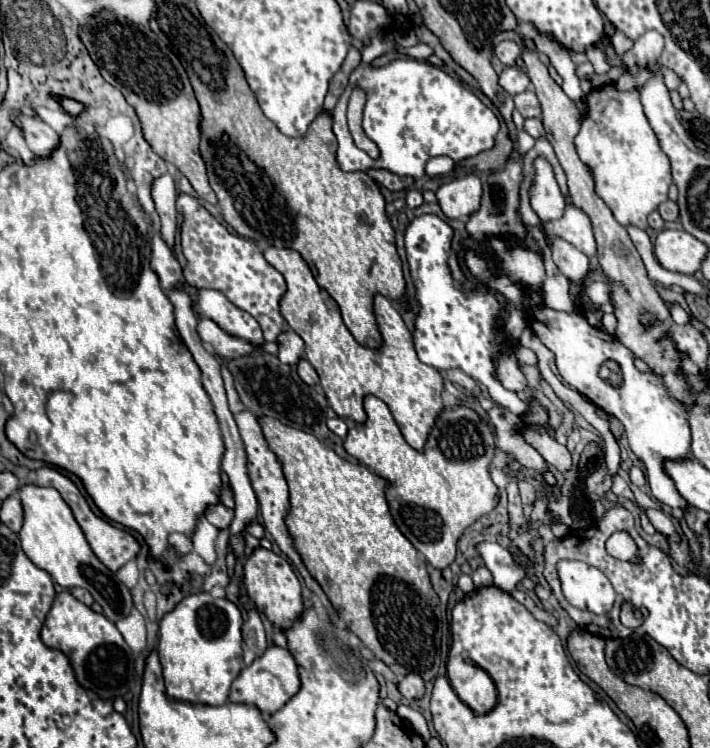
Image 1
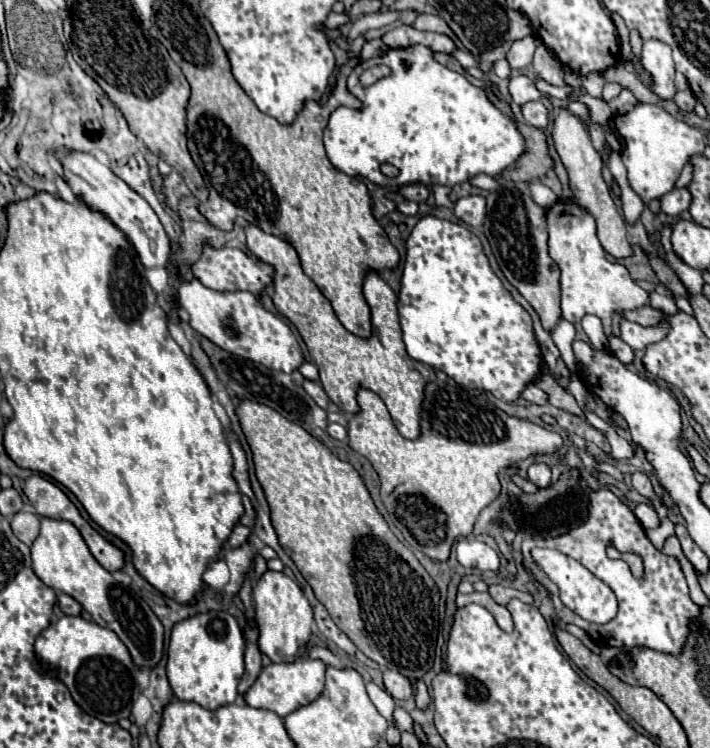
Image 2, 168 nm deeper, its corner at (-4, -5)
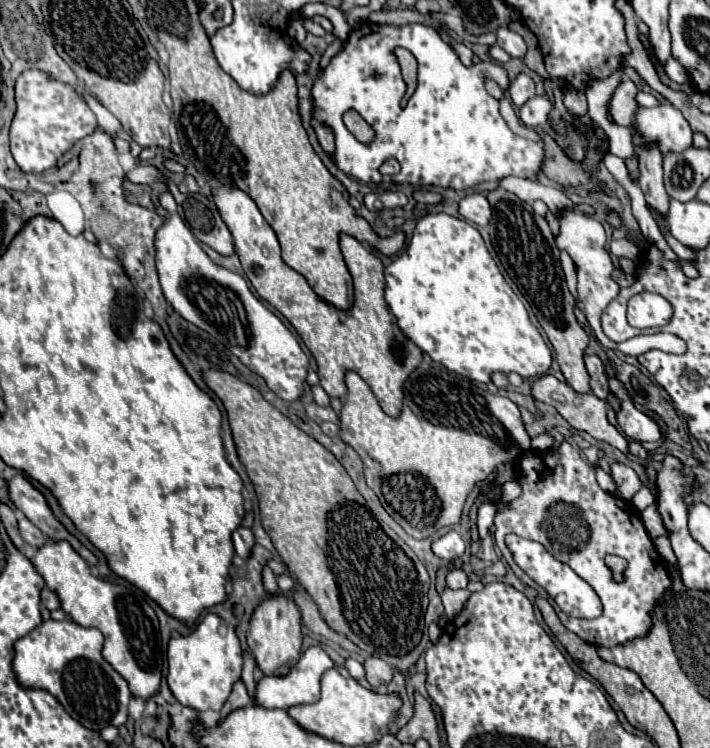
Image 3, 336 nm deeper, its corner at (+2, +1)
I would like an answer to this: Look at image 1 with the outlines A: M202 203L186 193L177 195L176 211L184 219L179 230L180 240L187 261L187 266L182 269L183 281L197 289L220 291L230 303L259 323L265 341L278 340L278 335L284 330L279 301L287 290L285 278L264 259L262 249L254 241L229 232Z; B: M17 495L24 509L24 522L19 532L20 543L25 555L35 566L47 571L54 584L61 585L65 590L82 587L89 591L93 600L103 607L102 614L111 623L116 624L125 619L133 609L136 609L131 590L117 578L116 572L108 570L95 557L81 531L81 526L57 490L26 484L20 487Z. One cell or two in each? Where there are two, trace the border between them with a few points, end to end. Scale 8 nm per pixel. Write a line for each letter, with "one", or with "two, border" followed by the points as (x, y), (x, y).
A: one
B: one

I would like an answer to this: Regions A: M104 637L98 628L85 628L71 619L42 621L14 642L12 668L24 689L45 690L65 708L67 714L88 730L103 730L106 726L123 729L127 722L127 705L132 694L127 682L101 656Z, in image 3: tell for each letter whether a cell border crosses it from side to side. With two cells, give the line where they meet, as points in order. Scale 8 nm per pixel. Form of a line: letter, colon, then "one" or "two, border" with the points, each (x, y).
A: one

